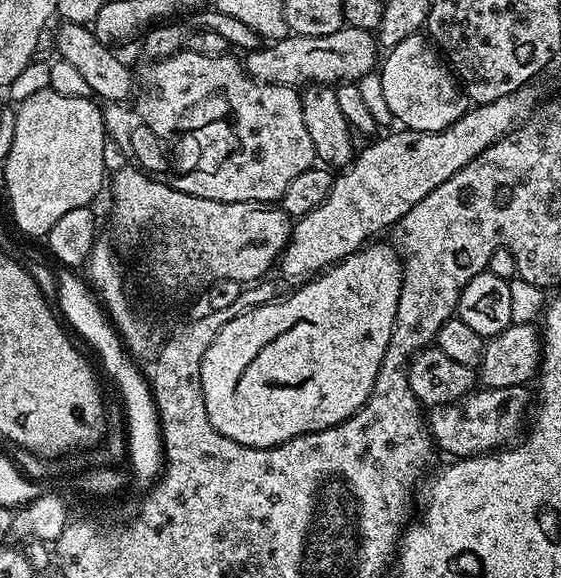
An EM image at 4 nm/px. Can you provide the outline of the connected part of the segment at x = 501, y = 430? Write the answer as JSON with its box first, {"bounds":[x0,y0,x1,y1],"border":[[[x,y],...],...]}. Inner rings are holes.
{"bounds":[425,385,533,459],"border":[[[527,385],[496,389],[479,387],[453,402],[432,408],[426,414],[425,420],[436,450],[440,454],[448,453],[448,458],[458,459],[494,453],[518,442],[524,432],[523,420],[526,417],[528,420],[529,410],[533,405],[532,394],[530,397],[527,391]]]}

